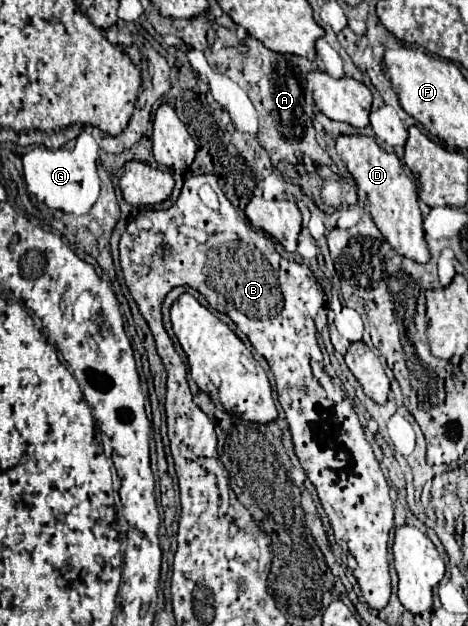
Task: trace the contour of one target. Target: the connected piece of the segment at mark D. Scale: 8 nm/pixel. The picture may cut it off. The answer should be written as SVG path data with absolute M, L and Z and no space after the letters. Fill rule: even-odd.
M339 134L337 138L337 154L351 172L351 176L357 182L361 202L367 206L373 222L381 230L381 234L387 238L387 242L393 246L393 250L405 258L411 258L415 262L429 262L429 248L425 242L423 232L423 216L419 210L419 198L417 198L417 186L411 176L407 176L403 164L395 156L395 152L383 150L375 138L357 134L347 136Z

